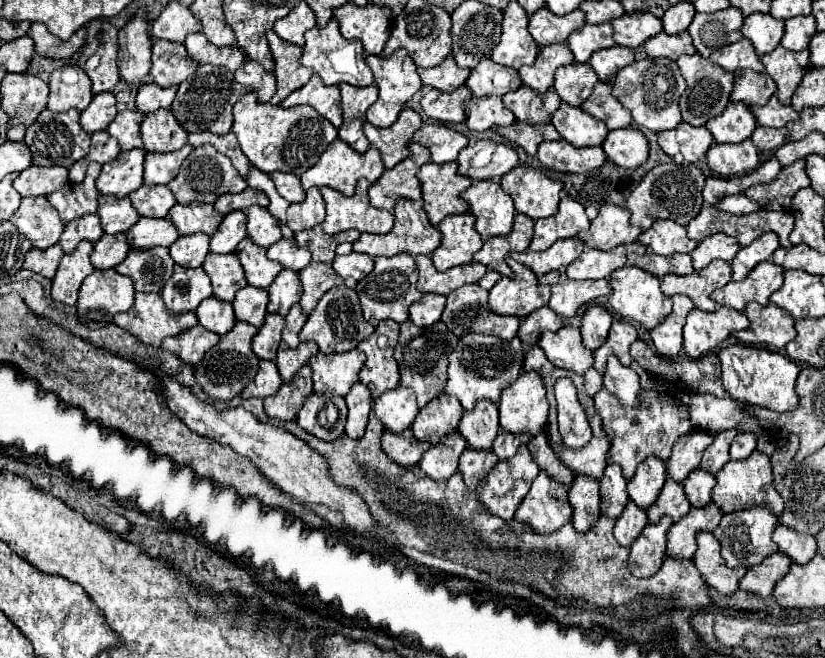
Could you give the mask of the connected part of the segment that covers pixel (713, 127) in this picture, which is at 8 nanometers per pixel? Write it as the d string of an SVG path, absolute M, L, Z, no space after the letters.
M728 103L724 113L714 117L706 129L712 133L716 143L738 145L754 133L756 121L744 103Z

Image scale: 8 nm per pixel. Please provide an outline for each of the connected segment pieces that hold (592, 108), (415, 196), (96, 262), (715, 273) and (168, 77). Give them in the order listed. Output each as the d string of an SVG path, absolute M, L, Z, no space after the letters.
M596 83L594 93L582 103L582 111L590 113L594 119L604 121L610 131L626 129L632 125L630 111L620 101L616 101L612 95L612 85L608 83Z
M410 143L410 155L394 169L386 169L382 177L370 185L370 203L376 209L392 211L400 197L420 201L422 195L416 171L426 163L430 163L430 151L420 143Z
M118 233L118 235L104 235L96 245L94 245L94 253L92 253L92 265L94 269L102 271L102 269L112 269L118 263L122 263L128 255L128 243L126 243L126 235Z
M714 261L702 270L686 277L666 275L662 279L662 293L666 297L686 295L702 311L714 311L716 303L710 299L712 291L720 289L732 280L731 266L724 261Z
M150 37L152 41L152 81L160 87L172 87L186 81L198 67L186 53L182 43Z

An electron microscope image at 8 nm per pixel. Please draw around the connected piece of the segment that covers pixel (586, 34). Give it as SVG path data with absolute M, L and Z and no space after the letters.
M602 23L602 25L584 25L584 29L578 33L572 33L568 37L568 47L572 49L574 63L586 63L594 51L612 47L612 25Z

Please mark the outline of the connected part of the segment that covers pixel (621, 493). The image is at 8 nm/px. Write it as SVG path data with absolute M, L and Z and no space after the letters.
M608 465L602 479L600 479L600 509L606 517L618 519L620 513L624 511L628 503L628 493L626 493L626 479L622 475L622 469L618 465Z

